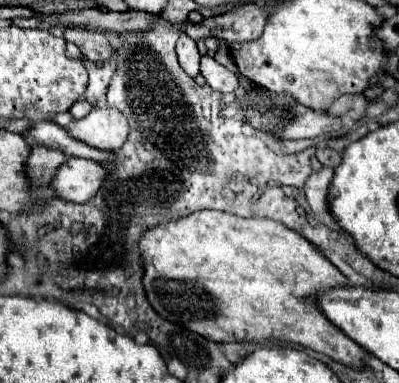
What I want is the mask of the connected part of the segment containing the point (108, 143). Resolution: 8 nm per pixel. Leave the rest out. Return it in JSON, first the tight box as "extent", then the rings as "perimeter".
{"extent":[69,108,129,150],"perimeter":[[[93,108],[85,118],[73,120],[69,134],[81,142],[89,142],[101,150],[119,150],[127,136],[129,124],[127,118],[115,108]]]}

